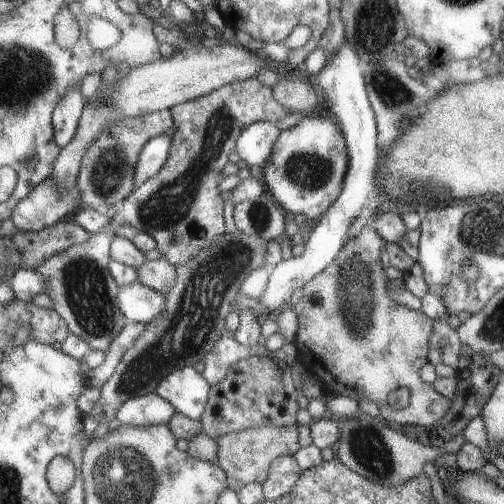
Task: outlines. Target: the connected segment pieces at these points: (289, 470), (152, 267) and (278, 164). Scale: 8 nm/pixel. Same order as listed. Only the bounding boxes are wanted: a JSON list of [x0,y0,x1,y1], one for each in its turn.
[[264,456,302,501],[137,257,176,296],[263,112,349,220]]

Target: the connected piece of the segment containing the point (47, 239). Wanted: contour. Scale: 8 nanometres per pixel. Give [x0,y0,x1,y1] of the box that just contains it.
[11,220,92,270]

